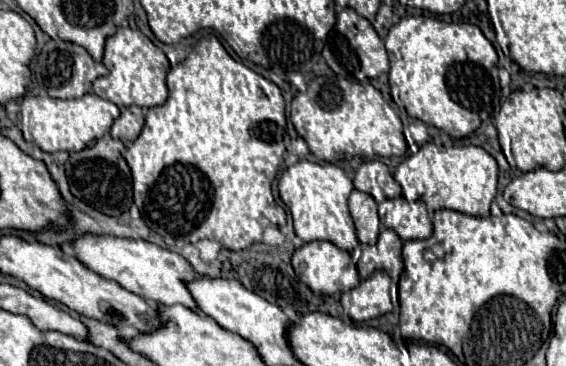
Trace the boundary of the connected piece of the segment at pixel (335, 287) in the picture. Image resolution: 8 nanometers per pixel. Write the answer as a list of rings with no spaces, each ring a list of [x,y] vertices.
[[[307,242],[299,250],[295,250],[291,260],[295,274],[299,280],[303,280],[315,294],[335,294],[335,292],[347,292],[359,284],[357,268],[351,260],[351,254],[337,248],[331,242]]]

